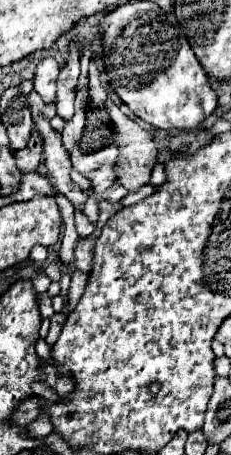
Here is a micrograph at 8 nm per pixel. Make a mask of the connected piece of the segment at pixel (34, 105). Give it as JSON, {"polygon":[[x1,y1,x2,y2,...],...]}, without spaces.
{"polygon":[[30,91,26,95,28,99,28,107,32,111,32,119,34,119,34,125,36,129,40,131,42,135,42,149,44,149,44,167,46,167,46,177,50,179,52,187,60,193,64,193,74,205,78,205,80,209,84,207,86,203,86,197,82,195,80,187,72,183,70,179,70,171,72,171,72,163,68,159,68,151,66,147,62,145,62,135,56,133,50,125,50,121,40,113,42,107,44,107,44,101,42,97,36,93,36,91]]}

